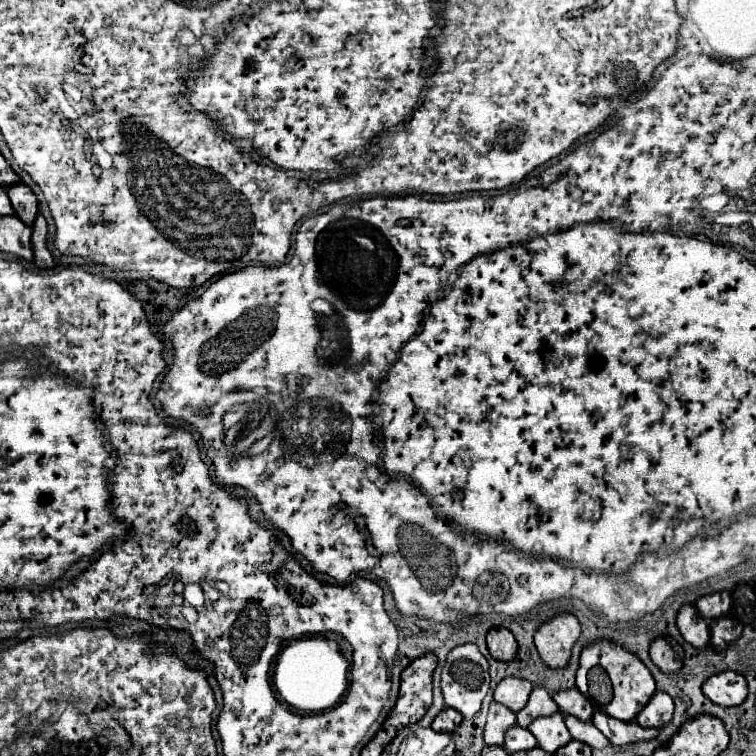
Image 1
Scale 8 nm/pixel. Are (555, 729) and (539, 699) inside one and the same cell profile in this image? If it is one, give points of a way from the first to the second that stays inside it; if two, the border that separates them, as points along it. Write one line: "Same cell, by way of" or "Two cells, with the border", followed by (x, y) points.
Two cells, with the border (528, 728), (532, 721), (538, 720), (540, 717), (549, 717), (550, 715), (554, 715), (554, 713), (559, 712)

